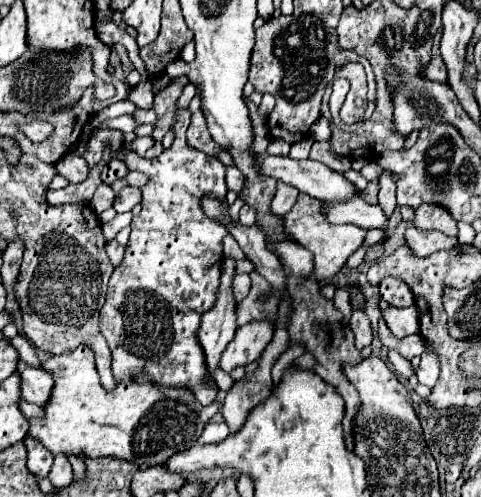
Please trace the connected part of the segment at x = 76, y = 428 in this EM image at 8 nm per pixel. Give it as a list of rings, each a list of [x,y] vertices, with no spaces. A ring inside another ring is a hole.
[[[79,346],[69,354],[51,356],[43,362],[43,370],[51,372],[55,388],[51,388],[51,400],[43,406],[43,418],[29,418],[29,438],[39,440],[53,456],[85,456],[85,458],[121,458],[131,460],[133,464],[157,466],[165,462],[175,452],[191,448],[201,436],[205,424],[219,412],[219,404],[201,406],[189,390],[155,386],[149,380],[131,380],[119,384],[113,392],[105,392],[99,384],[99,374],[93,362],[93,352],[87,346]]]

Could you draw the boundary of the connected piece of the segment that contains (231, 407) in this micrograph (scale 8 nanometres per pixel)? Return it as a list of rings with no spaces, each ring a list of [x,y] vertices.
[[[285,298],[285,300],[281,300],[281,304],[279,304],[279,326],[275,328],[273,340],[269,342],[269,346],[265,348],[265,352],[263,352],[259,359],[259,368],[257,368],[251,376],[247,376],[245,380],[235,382],[233,388],[227,392],[227,398],[225,398],[223,406],[221,406],[221,414],[223,414],[225,424],[229,426],[229,432],[231,432],[231,434],[239,432],[239,428],[245,424],[251,408],[257,408],[257,406],[263,404],[263,400],[267,400],[267,396],[269,396],[269,390],[271,390],[271,386],[273,386],[273,382],[271,382],[271,368],[273,368],[275,360],[281,356],[281,352],[285,352],[287,342],[289,342],[289,338],[287,338],[287,328],[285,328],[285,322],[287,322],[289,312],[291,312],[291,302]]]

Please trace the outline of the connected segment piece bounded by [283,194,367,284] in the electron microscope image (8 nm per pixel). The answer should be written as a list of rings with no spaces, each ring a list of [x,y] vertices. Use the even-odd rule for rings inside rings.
[[[299,194],[299,200],[295,202],[295,208],[291,208],[283,216],[283,228],[285,228],[285,236],[289,240],[301,244],[303,248],[307,248],[313,254],[311,278],[317,280],[319,284],[327,284],[343,268],[347,258],[363,244],[363,238],[365,238],[367,230],[357,228],[353,224],[341,224],[339,226],[339,224],[327,222],[327,218],[319,212],[319,204],[321,204],[319,200],[307,196],[307,194]]]

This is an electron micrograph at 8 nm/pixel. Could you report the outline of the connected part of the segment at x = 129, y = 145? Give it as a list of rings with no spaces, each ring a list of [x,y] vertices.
[[[151,136],[135,138],[133,142],[125,142],[125,144],[123,144],[123,148],[127,148],[127,152],[133,150],[133,152],[137,152],[139,156],[143,156],[143,154],[147,152],[147,148],[151,148],[151,146],[153,146],[153,138],[151,138]]]

